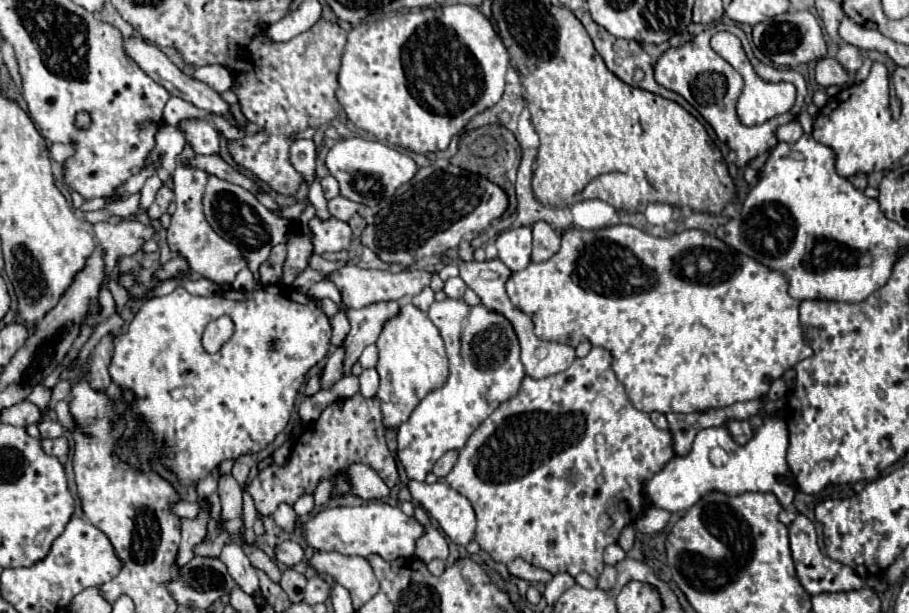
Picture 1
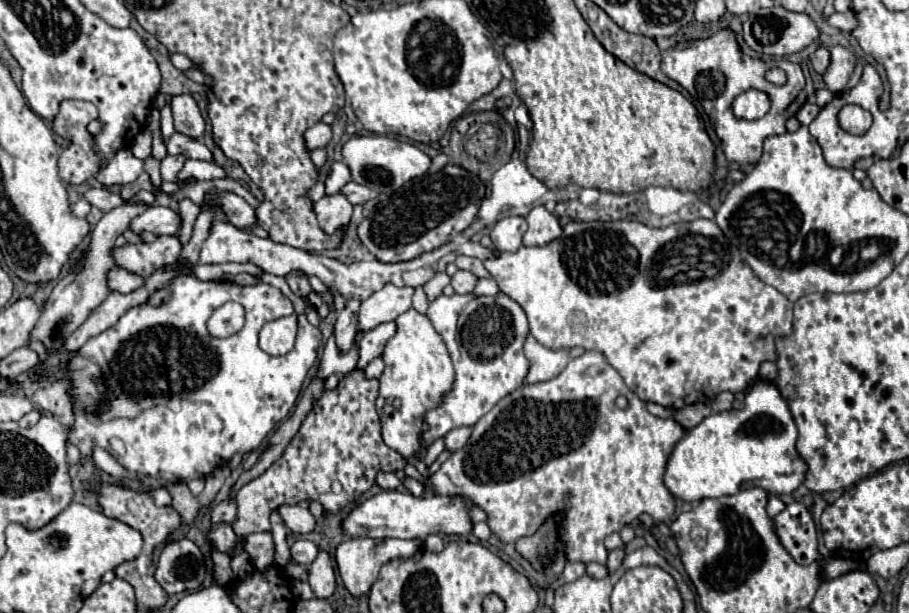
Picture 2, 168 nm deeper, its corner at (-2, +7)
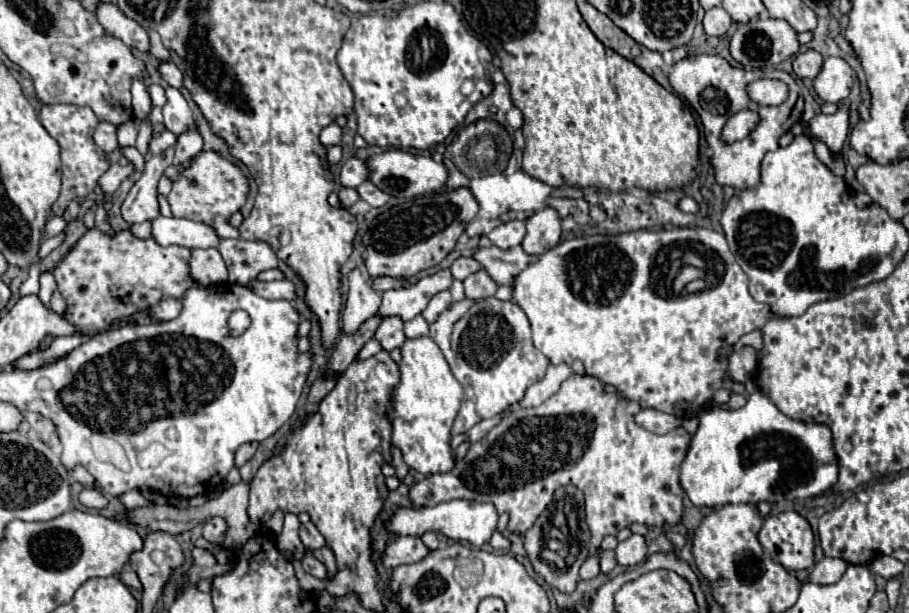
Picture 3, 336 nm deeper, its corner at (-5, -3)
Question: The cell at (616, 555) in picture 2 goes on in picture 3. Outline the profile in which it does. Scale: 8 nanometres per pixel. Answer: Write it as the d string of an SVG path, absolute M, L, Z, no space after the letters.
M632 534L628 540L618 542L616 560L620 566L636 566L646 558L646 540L640 534Z

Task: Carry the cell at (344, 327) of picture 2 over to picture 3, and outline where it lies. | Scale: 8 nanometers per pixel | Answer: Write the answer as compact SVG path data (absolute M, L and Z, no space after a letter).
M354 268L348 272L348 284L350 288L348 288L348 296L342 312L342 326L346 334L354 334L354 330L358 330L358 326L366 318L378 312L380 296L376 296L370 282L364 280L360 268Z

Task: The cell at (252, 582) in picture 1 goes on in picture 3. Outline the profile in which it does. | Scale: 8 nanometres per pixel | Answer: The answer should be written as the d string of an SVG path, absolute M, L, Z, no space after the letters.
M218 516L210 518L204 522L204 530L202 530L202 536L210 542L210 544L220 544L222 542L222 536L226 534L226 522Z

